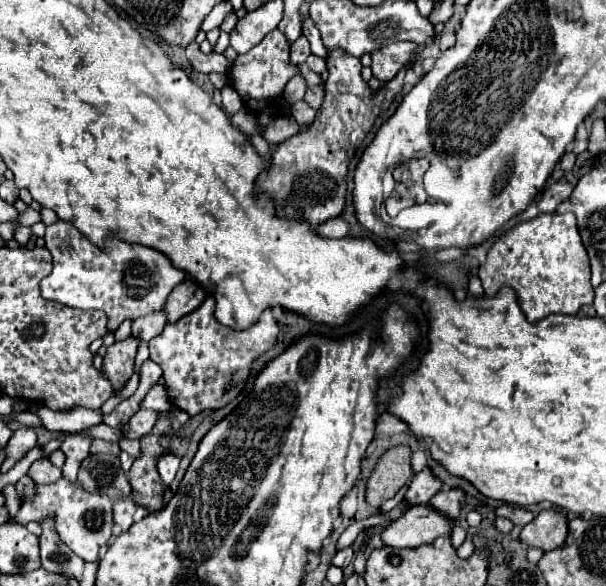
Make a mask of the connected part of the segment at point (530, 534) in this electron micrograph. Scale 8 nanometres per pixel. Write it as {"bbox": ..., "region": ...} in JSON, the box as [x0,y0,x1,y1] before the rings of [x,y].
{"bbox":[520,509,568,551],"region":[[[546,509],[538,513],[538,517],[524,525],[520,533],[520,541],[528,547],[540,547],[542,551],[552,551],[566,541],[568,535],[568,519],[560,511]]]}

